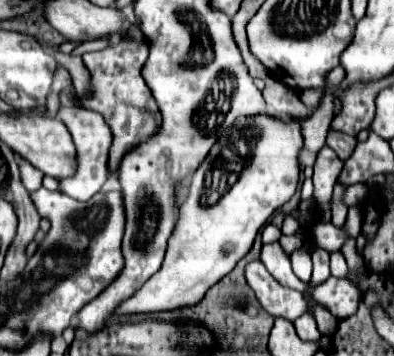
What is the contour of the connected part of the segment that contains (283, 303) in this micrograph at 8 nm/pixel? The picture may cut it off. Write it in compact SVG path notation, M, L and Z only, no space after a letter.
M253 260L245 266L245 278L267 314L273 314L275 318L295 320L307 310L307 300L303 298L303 294L281 286L267 272L261 260Z

